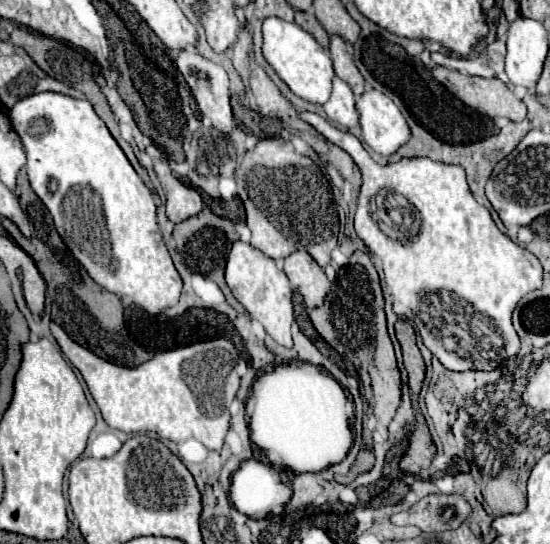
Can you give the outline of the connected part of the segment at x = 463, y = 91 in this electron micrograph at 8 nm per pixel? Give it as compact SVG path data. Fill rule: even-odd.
M436 66L432 74L440 84L444 84L466 106L490 118L506 116L514 122L522 122L526 118L524 102L516 98L514 92L498 78L468 76L468 74L460 74L444 66Z

